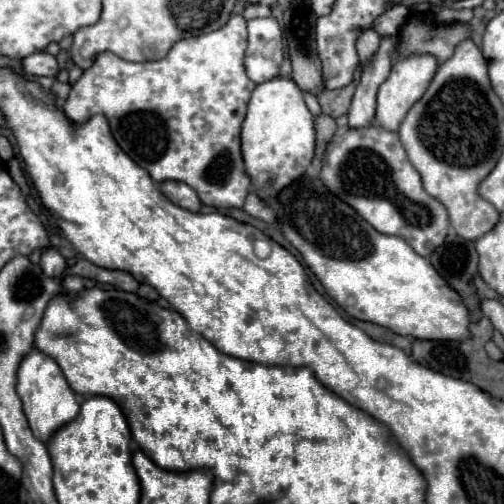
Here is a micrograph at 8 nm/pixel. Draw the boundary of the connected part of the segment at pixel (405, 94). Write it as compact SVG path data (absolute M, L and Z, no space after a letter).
M415 53L415 55L409 55L405 59L399 59L393 67L391 67L391 73L389 77L381 83L379 87L379 95L377 95L377 115L375 115L375 125L379 127L385 127L389 131L397 131L405 113L413 107L415 101L419 101L425 93L425 89L429 87L435 71L437 71L439 63L437 63L437 57L435 55L429 55L429 53Z

